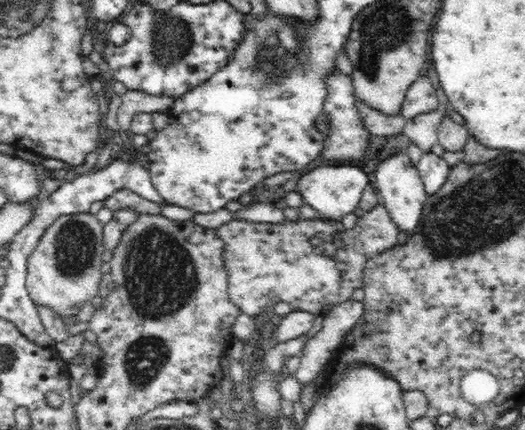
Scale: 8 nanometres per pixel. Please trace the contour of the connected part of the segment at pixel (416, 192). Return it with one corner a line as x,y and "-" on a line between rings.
407,154
391,156
391,158
383,160
377,166
374,187
377,188
378,194
383,196
385,207
394,223
398,226
398,229
406,232
408,236
411,235
412,231
416,228
416,224
419,222
420,215
423,214
424,203
428,199
418,167
411,164

